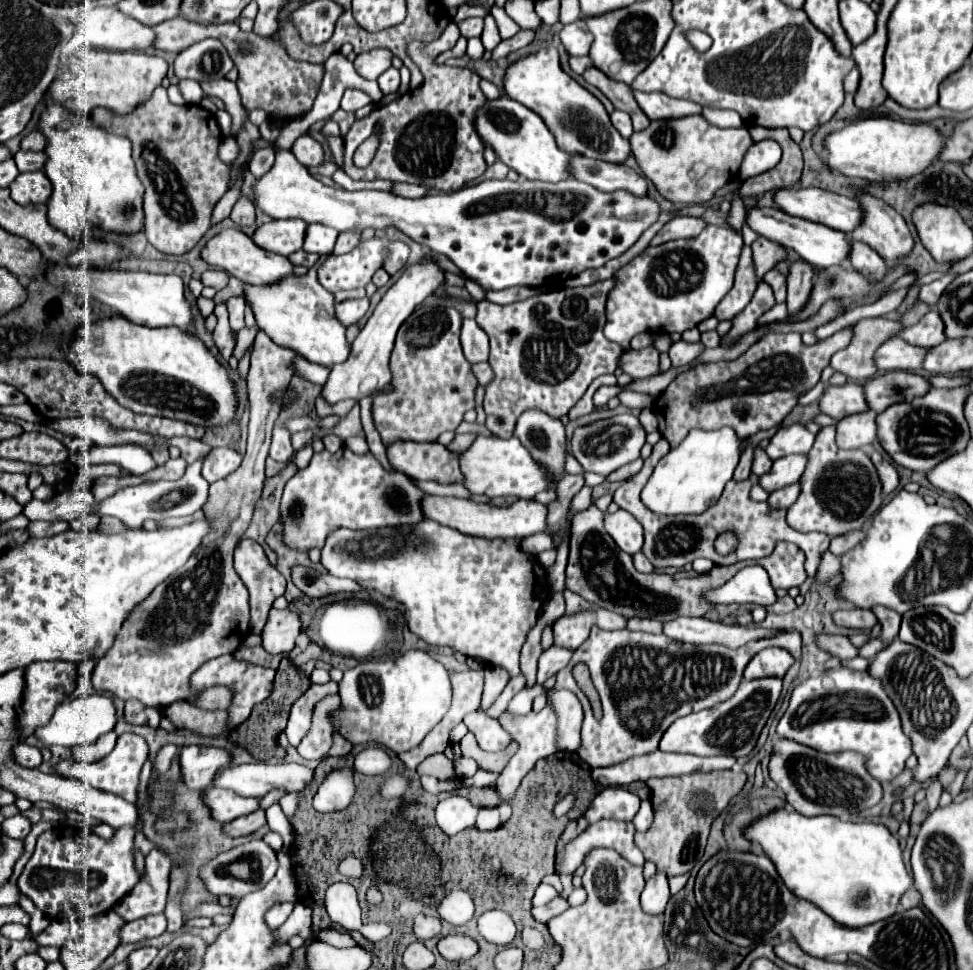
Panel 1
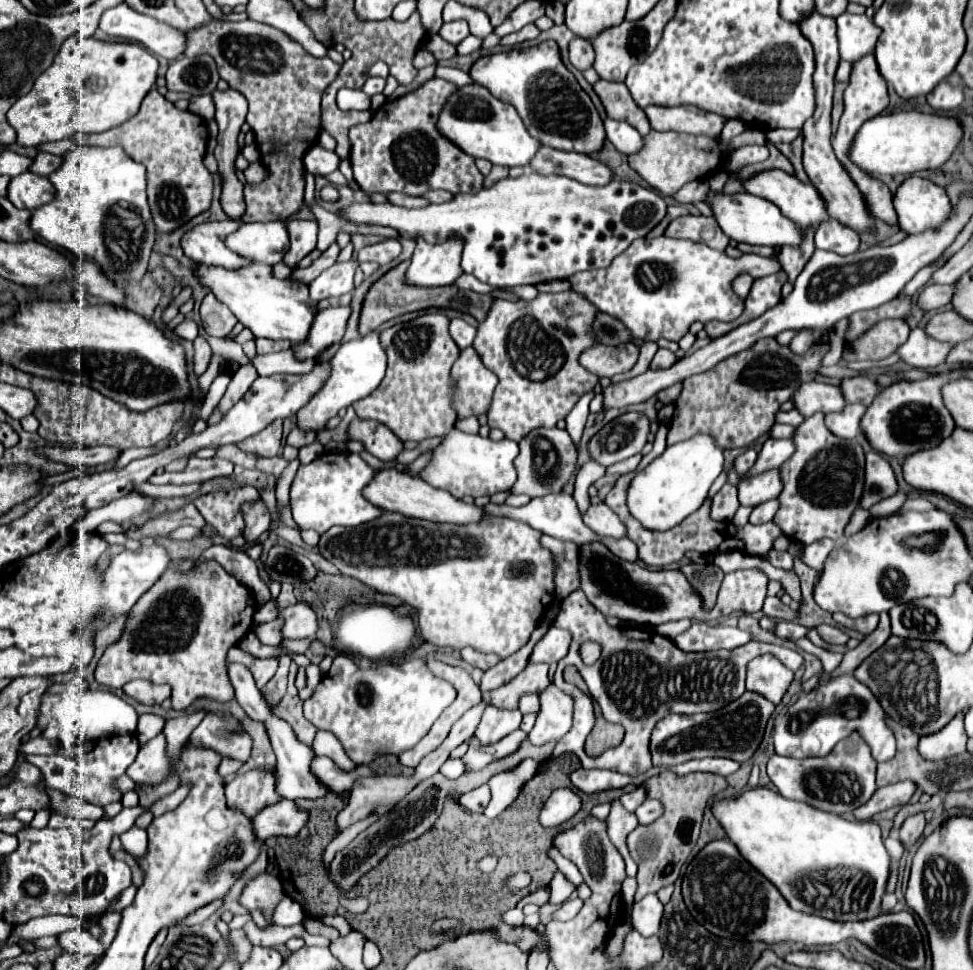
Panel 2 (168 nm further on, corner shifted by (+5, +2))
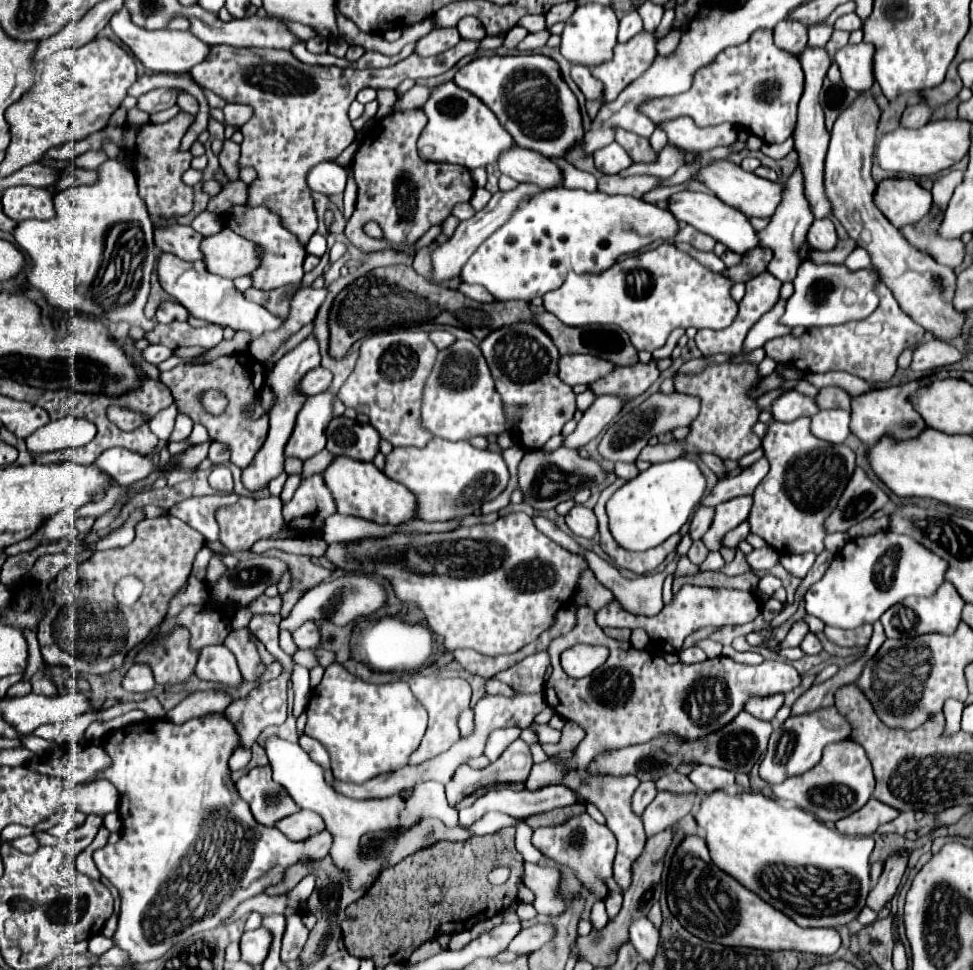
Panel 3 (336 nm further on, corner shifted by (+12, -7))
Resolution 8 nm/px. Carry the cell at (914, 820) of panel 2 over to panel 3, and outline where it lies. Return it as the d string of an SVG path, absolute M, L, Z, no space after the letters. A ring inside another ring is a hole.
M892 857L892 861L884 863L884 871L880 875L880 881L876 887L872 887L872 891L866 899L866 905L872 911L880 913L886 907L886 903L896 895L896 889L900 885L900 879L906 869L906 861L908 861L908 857Z

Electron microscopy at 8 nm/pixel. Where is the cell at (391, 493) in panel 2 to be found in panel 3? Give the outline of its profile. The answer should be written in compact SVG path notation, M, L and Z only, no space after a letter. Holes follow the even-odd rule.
M334 457L322 475L324 475L326 487L334 497L338 513L354 515L380 525L386 525L386 523L400 525L416 519L414 495L404 485L392 481L380 469L376 469L374 463L356 461L352 457Z

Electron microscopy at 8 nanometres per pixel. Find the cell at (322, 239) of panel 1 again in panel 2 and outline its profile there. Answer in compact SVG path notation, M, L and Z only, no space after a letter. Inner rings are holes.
M289 220L287 222L287 230L289 230L289 238L291 238L291 246L283 258L283 262L291 268L295 268L295 264L307 256L311 250L315 250L317 246L317 222L315 220Z

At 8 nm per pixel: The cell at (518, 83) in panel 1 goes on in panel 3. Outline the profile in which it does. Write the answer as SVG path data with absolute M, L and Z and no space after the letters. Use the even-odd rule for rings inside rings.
M546 55L478 57L458 69L454 83L488 105L520 147L546 157L564 157L568 149L580 145L584 131L576 95L562 79L558 63Z

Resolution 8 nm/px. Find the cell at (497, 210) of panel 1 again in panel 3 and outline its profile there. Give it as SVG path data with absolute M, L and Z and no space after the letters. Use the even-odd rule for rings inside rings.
M554 187L530 197L504 227L474 251L466 263L466 283L486 287L498 301L532 301L558 289L570 271L602 273L620 255L634 253L656 239L672 241L678 229L670 211L642 199Z

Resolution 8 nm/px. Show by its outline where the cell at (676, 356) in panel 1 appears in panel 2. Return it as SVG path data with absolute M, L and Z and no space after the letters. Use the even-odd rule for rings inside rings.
M659 348L657 354L655 354L655 358L653 358L653 362L651 362L651 368L653 368L653 370L655 370L655 368L669 368L669 366L673 366L675 362L677 362L677 356L675 356L671 350Z

